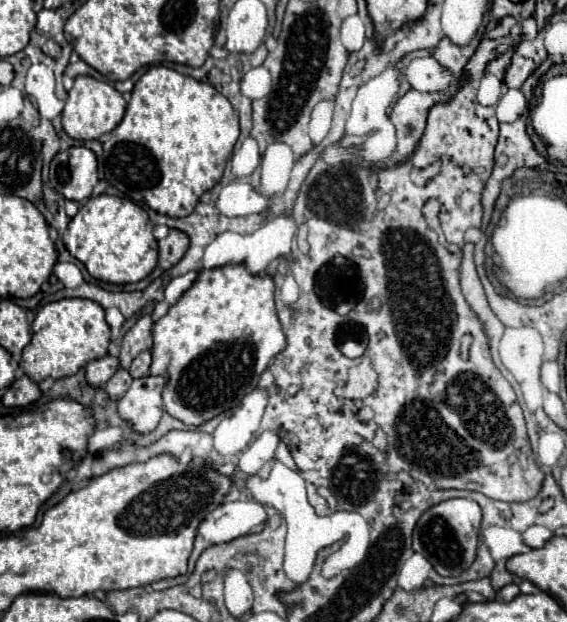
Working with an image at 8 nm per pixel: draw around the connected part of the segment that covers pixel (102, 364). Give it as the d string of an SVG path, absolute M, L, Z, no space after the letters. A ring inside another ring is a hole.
M105 355L105 357L99 357L99 359L93 359L87 363L85 371L87 371L87 383L91 383L93 387L99 387L99 385L105 385L113 373L119 369L119 357L111 357L111 355Z

